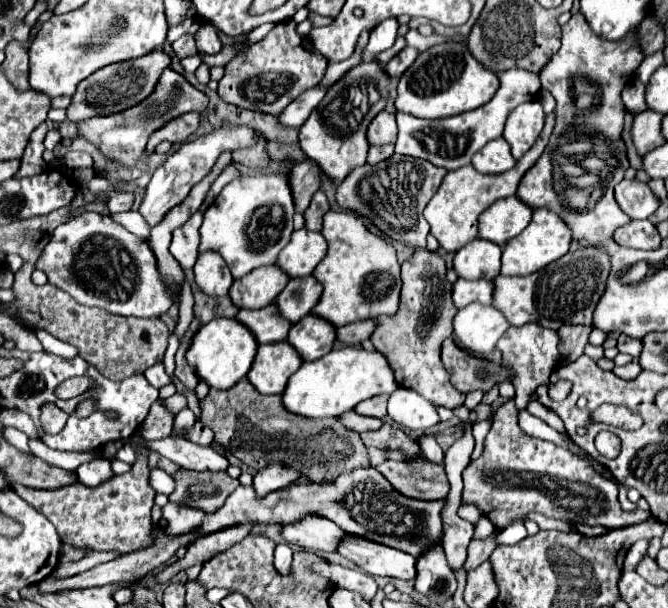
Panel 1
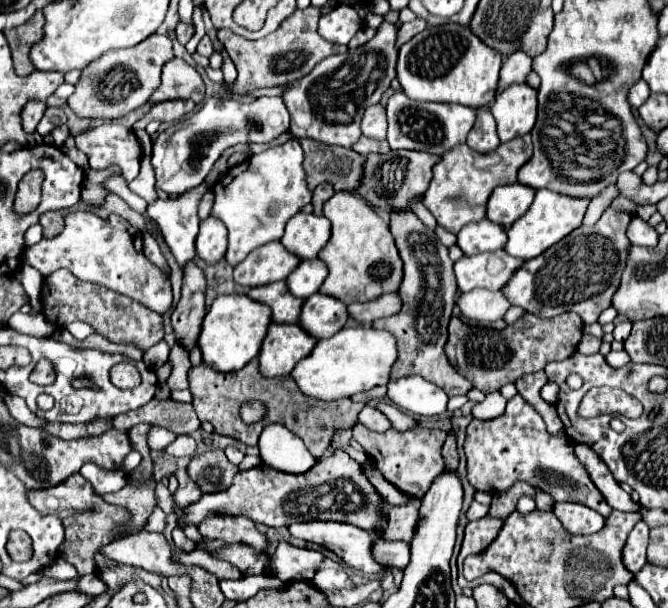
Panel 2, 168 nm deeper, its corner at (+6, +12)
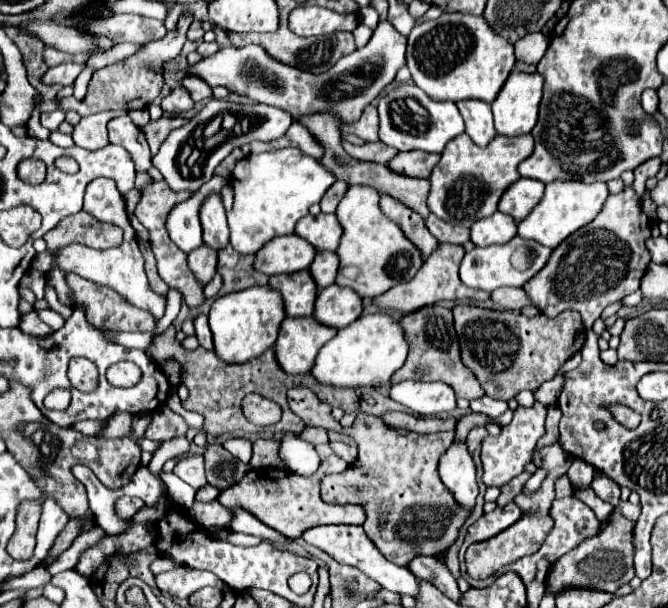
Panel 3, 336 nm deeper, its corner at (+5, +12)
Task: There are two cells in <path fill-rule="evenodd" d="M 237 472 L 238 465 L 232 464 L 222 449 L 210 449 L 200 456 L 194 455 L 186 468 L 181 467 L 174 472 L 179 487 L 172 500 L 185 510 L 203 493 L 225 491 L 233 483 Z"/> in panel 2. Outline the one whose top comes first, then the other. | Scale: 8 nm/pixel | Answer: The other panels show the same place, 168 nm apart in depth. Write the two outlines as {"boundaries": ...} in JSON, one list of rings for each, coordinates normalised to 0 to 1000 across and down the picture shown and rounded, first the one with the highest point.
{"boundaries":[[[[325,737],[310,740],[299,750],[290,748],[278,773],[302,809],[325,811],[343,803],[358,768],[341,757],[335,740]]],[[[271,768],[260,780],[268,793],[268,801],[260,814],[257,814],[257,822],[262,829],[266,829],[266,834],[272,834],[277,839],[280,832],[295,826],[304,816],[305,809],[296,801],[295,793],[283,783],[278,770]]]]}

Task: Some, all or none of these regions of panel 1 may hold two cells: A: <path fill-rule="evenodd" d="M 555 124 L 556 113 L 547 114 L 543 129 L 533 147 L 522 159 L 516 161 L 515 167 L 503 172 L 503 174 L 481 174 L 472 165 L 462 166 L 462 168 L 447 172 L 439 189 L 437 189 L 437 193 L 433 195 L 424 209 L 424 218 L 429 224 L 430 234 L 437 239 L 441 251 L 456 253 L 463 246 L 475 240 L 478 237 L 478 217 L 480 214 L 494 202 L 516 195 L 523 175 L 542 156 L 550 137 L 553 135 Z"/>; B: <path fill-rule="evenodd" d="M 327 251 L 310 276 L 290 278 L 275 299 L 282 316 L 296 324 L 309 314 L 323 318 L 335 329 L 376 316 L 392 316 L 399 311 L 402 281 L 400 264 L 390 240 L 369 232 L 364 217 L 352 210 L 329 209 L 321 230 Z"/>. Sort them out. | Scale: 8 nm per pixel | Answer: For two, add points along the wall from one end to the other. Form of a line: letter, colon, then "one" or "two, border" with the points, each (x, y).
A: one
B: two, border (311, 275), (320, 283), (322, 291), (310, 313)

